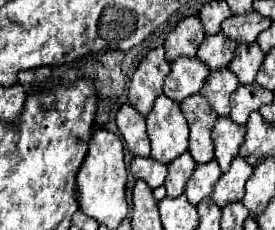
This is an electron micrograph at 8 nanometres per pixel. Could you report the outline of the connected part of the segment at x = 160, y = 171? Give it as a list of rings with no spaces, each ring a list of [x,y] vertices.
[[[134,157],[130,163],[130,173],[136,179],[144,179],[152,189],[160,187],[166,177],[166,165],[152,157]]]

